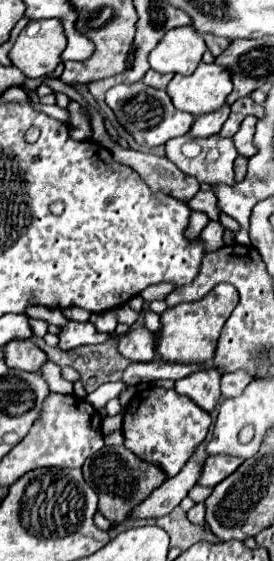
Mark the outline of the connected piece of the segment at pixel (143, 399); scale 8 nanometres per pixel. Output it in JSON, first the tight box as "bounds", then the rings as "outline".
{"bounds":[123,386,211,476],"outline":[[[151,386],[137,392],[131,400],[131,406],[127,406],[123,418],[125,446],[141,460],[163,468],[167,476],[175,476],[189,460],[195,446],[205,440],[211,422],[211,414],[193,404],[191,398],[177,394],[173,388],[167,390],[161,386]]]}

